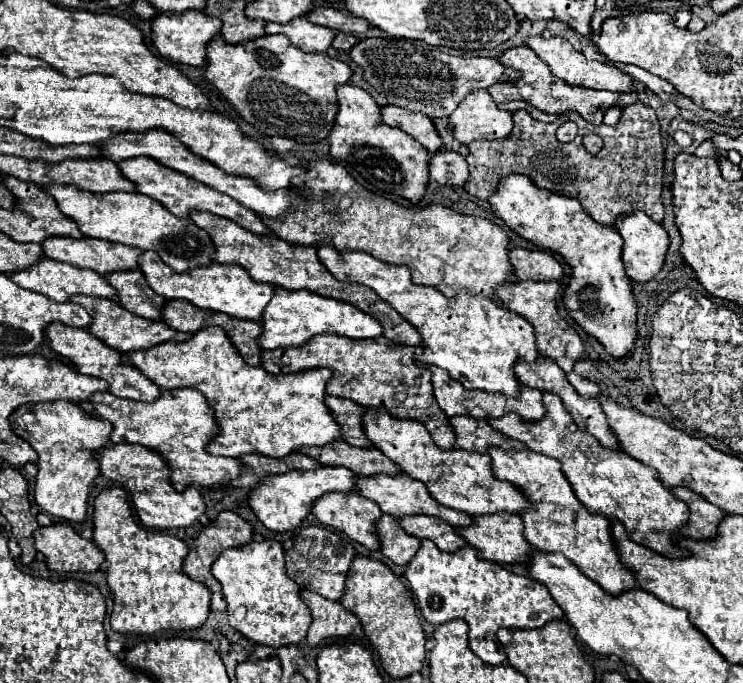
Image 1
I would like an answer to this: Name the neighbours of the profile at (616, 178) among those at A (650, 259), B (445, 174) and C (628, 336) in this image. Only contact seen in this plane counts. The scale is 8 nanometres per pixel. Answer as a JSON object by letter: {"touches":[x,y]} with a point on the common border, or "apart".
{"A":{"touches":[636,211]},"B":{"touches":[468,170]},"C":{"touches":[555,193]}}

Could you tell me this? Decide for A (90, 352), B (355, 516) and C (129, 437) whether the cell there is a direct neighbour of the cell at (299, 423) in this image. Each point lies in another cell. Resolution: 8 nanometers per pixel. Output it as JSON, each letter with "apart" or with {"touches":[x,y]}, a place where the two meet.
{"A":{"touches":[139,372]},"B":"apart","C":{"touches":[214,419]}}

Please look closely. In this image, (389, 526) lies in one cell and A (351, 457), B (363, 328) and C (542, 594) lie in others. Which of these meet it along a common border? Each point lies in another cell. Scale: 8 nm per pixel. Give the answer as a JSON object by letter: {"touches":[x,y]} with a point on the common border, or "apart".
{"A":"apart","B":"apart","C":{"touches":[415,554]}}

